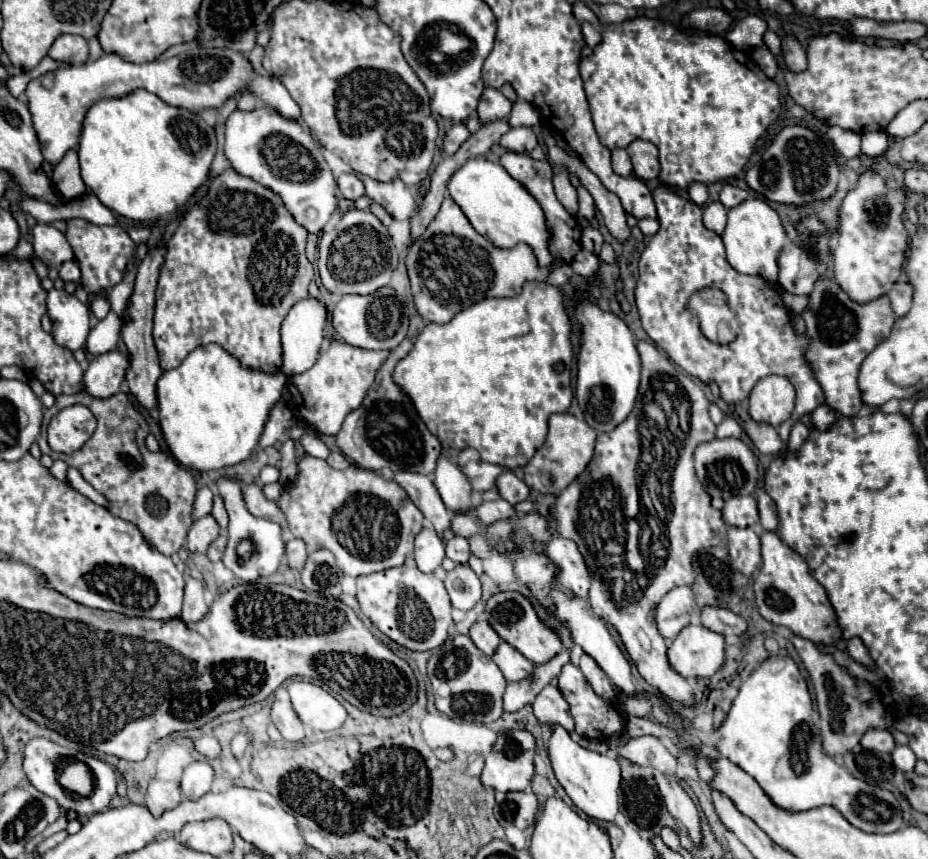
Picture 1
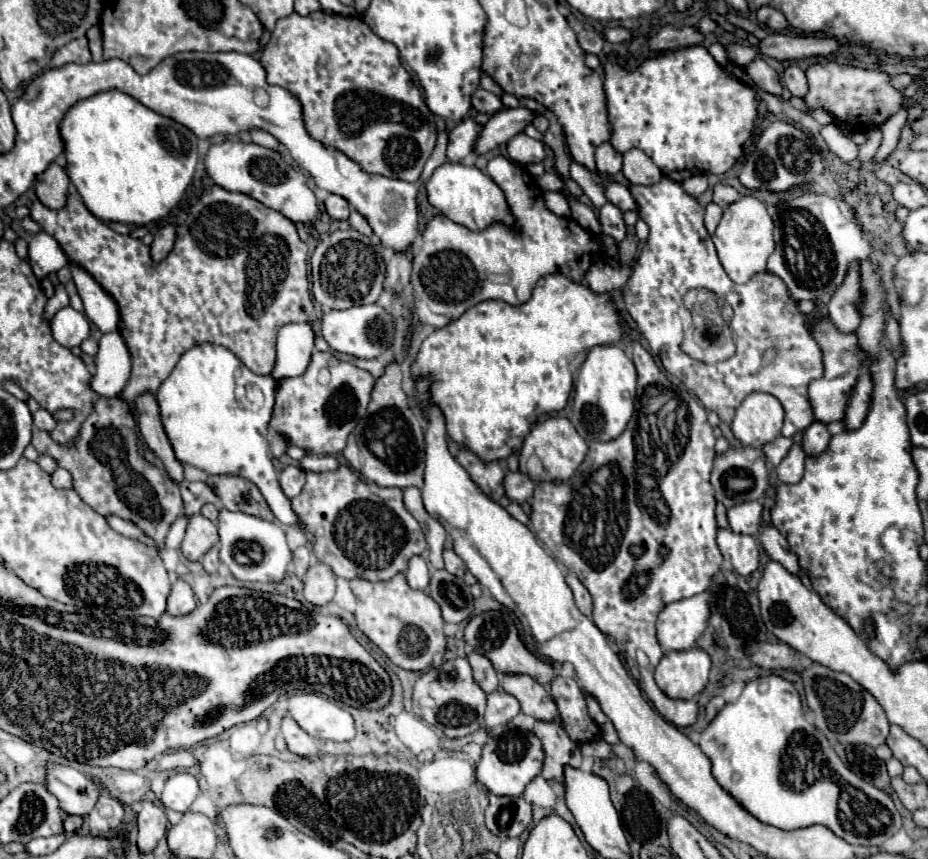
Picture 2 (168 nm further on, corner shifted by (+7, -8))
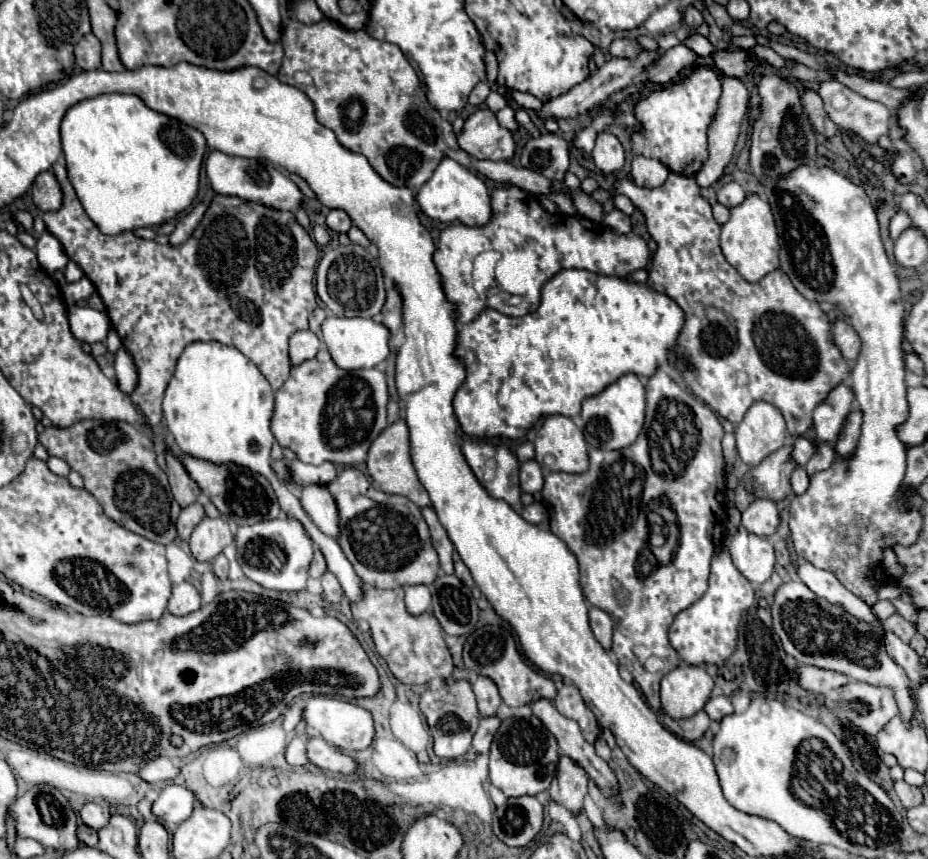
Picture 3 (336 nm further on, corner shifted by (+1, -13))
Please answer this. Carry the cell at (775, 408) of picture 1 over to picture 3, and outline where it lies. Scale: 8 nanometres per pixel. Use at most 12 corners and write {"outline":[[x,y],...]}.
{"outline":[[754,403],[736,429],[740,459],[758,465],[786,445],[786,421]]}

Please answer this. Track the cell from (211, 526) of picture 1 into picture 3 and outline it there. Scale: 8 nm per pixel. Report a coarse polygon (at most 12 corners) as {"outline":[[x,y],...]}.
{"outline":[[204,517],[188,539],[198,561],[210,561],[234,537],[224,519]]}

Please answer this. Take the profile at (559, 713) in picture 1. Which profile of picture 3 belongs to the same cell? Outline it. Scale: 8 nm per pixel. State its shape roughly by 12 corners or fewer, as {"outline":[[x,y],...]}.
{"outline":[[560,755],[548,791],[570,813],[582,809],[588,775]]}

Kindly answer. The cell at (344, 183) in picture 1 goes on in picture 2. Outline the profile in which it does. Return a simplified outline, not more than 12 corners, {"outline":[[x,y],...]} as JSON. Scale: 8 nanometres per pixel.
{"outline":[[330,194],[324,206],[332,220],[346,220],[350,214],[344,198]]}

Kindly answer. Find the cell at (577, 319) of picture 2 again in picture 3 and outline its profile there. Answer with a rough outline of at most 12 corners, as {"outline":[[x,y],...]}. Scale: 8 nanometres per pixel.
{"outline":[[566,269],[458,329],[466,435],[524,439],[674,363],[682,309]]}

